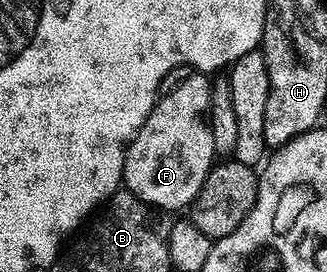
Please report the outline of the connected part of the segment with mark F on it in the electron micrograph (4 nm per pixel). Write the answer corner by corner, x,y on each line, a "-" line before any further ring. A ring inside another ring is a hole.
193,74
187,80
182,80
166,97
155,103
150,116
137,136
130,141
126,150
125,187
134,196
139,196
143,202
159,210
182,208
193,205
198,193
206,185
206,177
216,160
216,153
212,146
212,130
210,129
210,93
212,85
202,74

